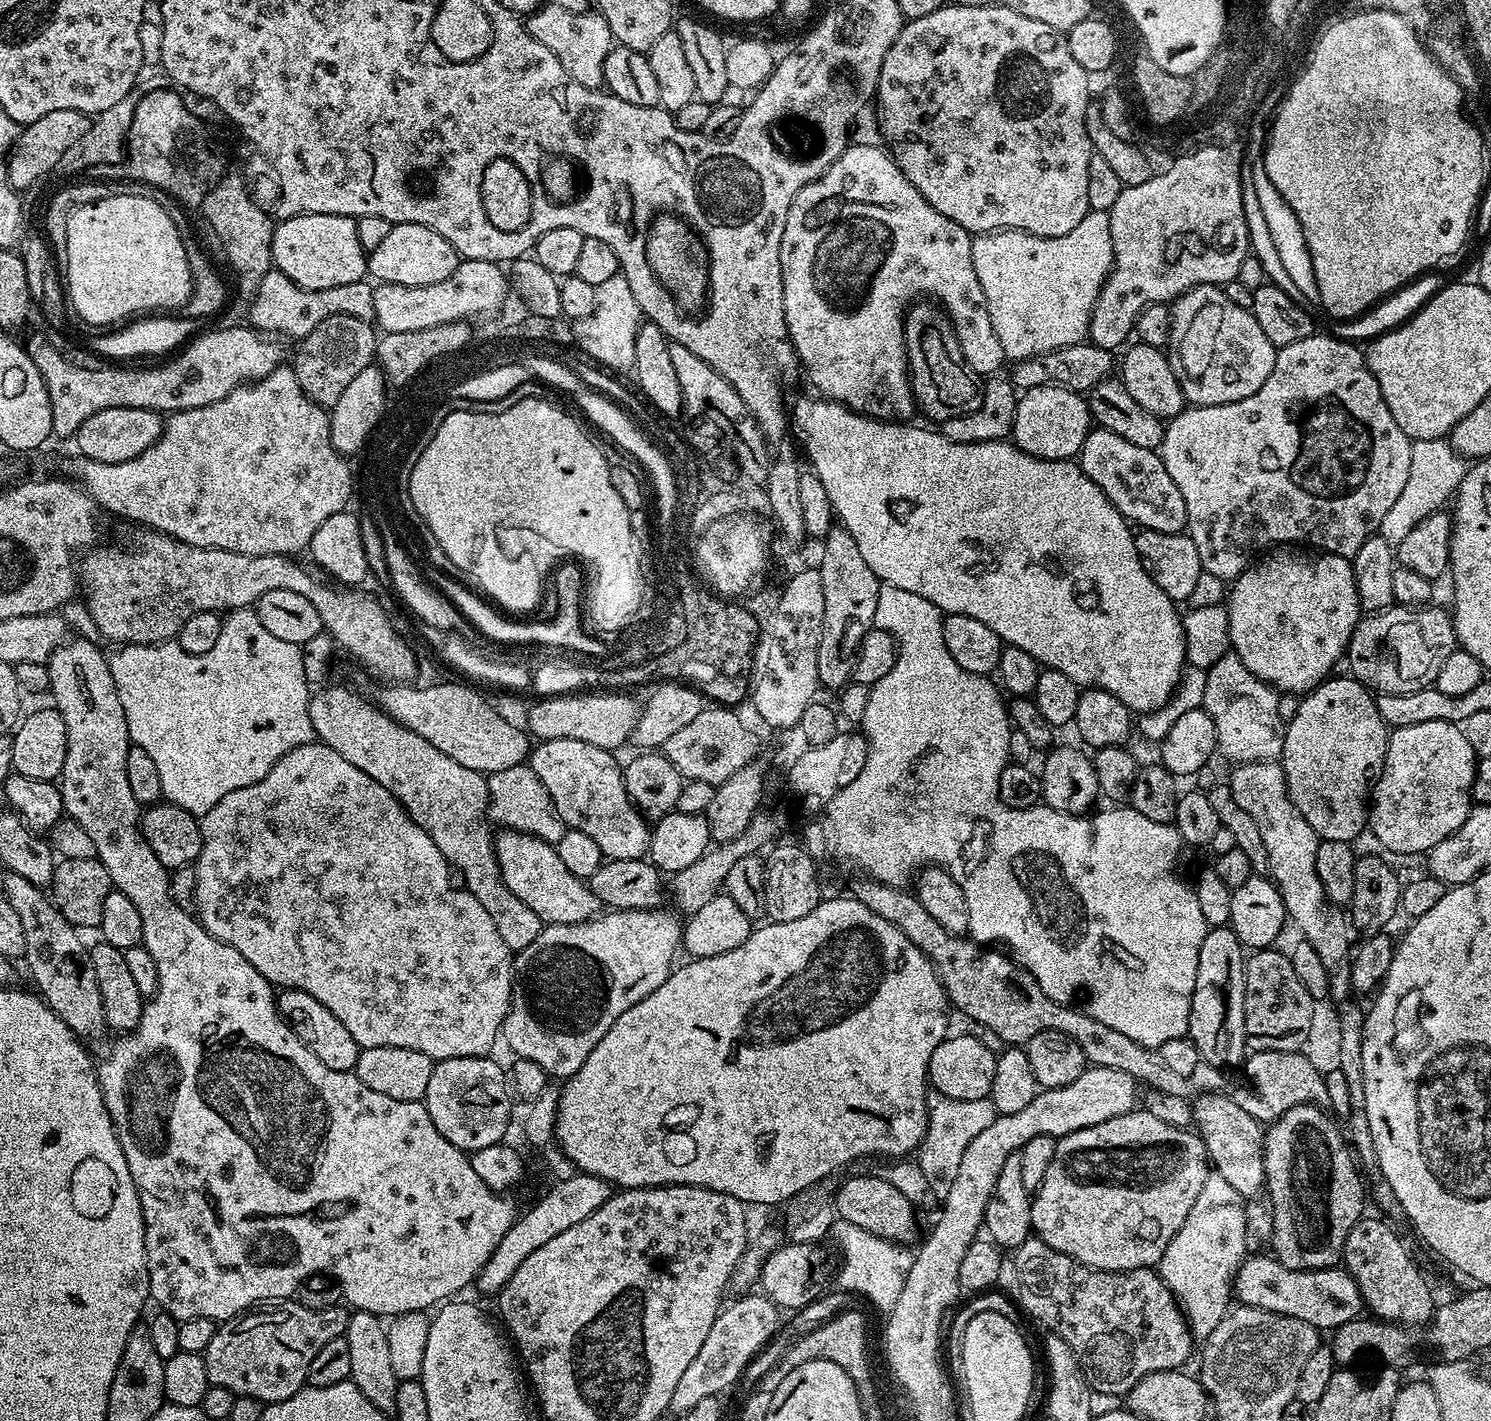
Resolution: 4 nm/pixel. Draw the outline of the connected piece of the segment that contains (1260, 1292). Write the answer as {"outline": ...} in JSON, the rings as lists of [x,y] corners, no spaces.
{"outline":[[[1252,1254],[1240,1263],[1234,1281],[1234,1296],[1245,1308],[1286,1314],[1301,1322],[1310,1322],[1317,1330],[1334,1330],[1357,1319],[1364,1308],[1354,1278],[1343,1267],[1290,1270],[1271,1254]]]}

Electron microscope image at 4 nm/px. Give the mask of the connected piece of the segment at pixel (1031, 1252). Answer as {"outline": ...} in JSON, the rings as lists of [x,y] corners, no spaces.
{"outline":[[[1029,1238],[1025,1244],[1021,1244],[1019,1248],[1015,1249],[1014,1256],[1016,1256],[1016,1292],[1020,1295],[1021,1306],[1042,1327],[1049,1328],[1047,1331],[1051,1335],[1062,1338],[1062,1342],[1066,1342],[1066,1346],[1070,1346],[1074,1358],[1078,1358],[1078,1366],[1086,1378],[1089,1389],[1093,1393],[1099,1394],[1101,1392],[1104,1396],[1120,1396],[1120,1398],[1124,1398],[1127,1397],[1128,1391],[1139,1380],[1146,1378],[1146,1374],[1180,1370],[1187,1365],[1184,1363],[1187,1362],[1188,1355],[1192,1352],[1192,1343],[1194,1343],[1192,1329],[1188,1327],[1188,1318],[1184,1315],[1184,1309],[1176,1301],[1176,1295],[1164,1285],[1164,1279],[1161,1278],[1159,1271],[1152,1268],[1139,1268],[1138,1270],[1130,1270],[1129,1272],[1103,1272],[1097,1268],[1087,1268],[1085,1264],[1080,1264],[1074,1258],[1070,1258],[1050,1246],[1046,1246],[1046,1242],[1042,1242],[1038,1238]]]}

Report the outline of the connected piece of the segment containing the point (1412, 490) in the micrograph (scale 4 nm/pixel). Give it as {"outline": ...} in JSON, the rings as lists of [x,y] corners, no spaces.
{"outline":[[[1447,439],[1413,440],[1410,450],[1410,474],[1406,478],[1406,486],[1402,486],[1402,494],[1398,494],[1394,506],[1382,517],[1378,533],[1386,542],[1396,545],[1430,514],[1441,511],[1444,503],[1451,501],[1460,489],[1462,478],[1468,473],[1469,465],[1463,456],[1453,450]]]}

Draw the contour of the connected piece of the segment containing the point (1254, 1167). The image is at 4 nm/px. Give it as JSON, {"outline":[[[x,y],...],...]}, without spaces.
{"outline":[[[1223,1091],[1201,1094],[1195,1097],[1192,1104],[1192,1115],[1195,1131],[1206,1146],[1215,1175],[1221,1180],[1230,1182],[1230,1186],[1234,1186],[1234,1190],[1238,1190],[1240,1196],[1245,1198],[1259,1197],[1266,1188],[1264,1183],[1265,1129],[1262,1127],[1261,1121],[1250,1118],[1250,1114],[1246,1114],[1246,1110],[1242,1110],[1242,1106],[1238,1106],[1238,1102],[1234,1102],[1231,1095],[1225,1094]]]}

